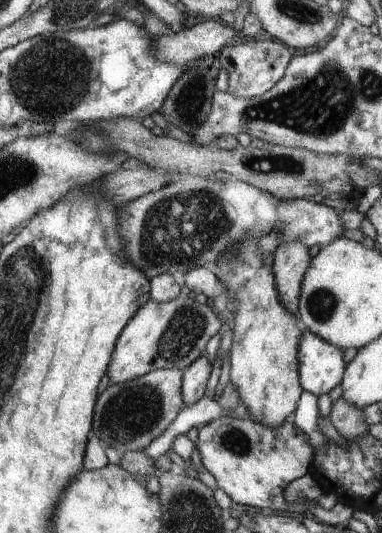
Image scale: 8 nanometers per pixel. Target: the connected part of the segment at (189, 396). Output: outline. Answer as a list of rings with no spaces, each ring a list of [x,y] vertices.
[[[200,356],[199,359],[182,370],[183,397],[186,406],[205,397],[205,388],[212,366],[212,362],[209,362],[207,356]]]

